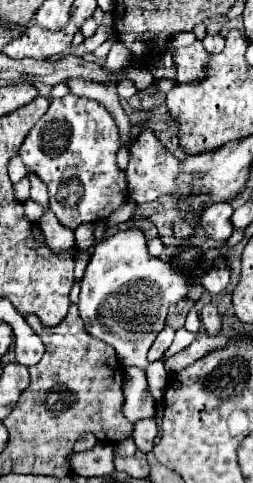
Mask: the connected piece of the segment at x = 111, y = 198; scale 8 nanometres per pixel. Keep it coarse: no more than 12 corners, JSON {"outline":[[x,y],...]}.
{"outline":[[51,100],[21,144],[67,228],[127,202],[103,104]]}

